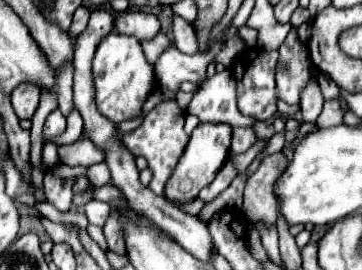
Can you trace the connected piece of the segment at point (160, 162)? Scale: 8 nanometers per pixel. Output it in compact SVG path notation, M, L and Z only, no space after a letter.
M167 100L157 104L141 122L139 128L135 128L133 132L121 132L117 130L117 138L121 138L121 144L133 154L133 156L143 156L149 162L149 168L153 170L153 180L149 184L149 190L153 190L153 194L165 196L165 186L177 166L177 162L181 160L181 154L185 152L185 146L189 142L189 136L183 130L185 124L185 110L179 108L179 104L175 100Z

